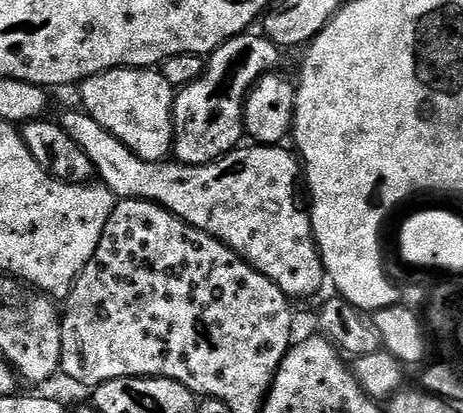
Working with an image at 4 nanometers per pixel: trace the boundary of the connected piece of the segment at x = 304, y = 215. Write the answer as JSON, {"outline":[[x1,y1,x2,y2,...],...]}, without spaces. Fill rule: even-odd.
{"outline":[[81,108,64,111,60,125,68,136,72,136,72,140,76,140,76,144,80,144,80,148,84,148,84,152,88,152,101,185,115,199,142,198,145,202,158,203,168,212,180,216,180,220,192,224,192,228,200,228,225,246,230,246,249,266,268,276,268,280,272,280,272,284,276,284,291,300,310,298,322,285,327,285,326,269,318,251,318,241,314,239,310,211,304,201,303,191,302,194,298,191,298,185,301,187,304,182,304,167,293,149,286,150,285,145,246,144,206,166,184,166,177,160,149,162,136,156,136,152,116,140,116,136,112,136,104,124]]}

